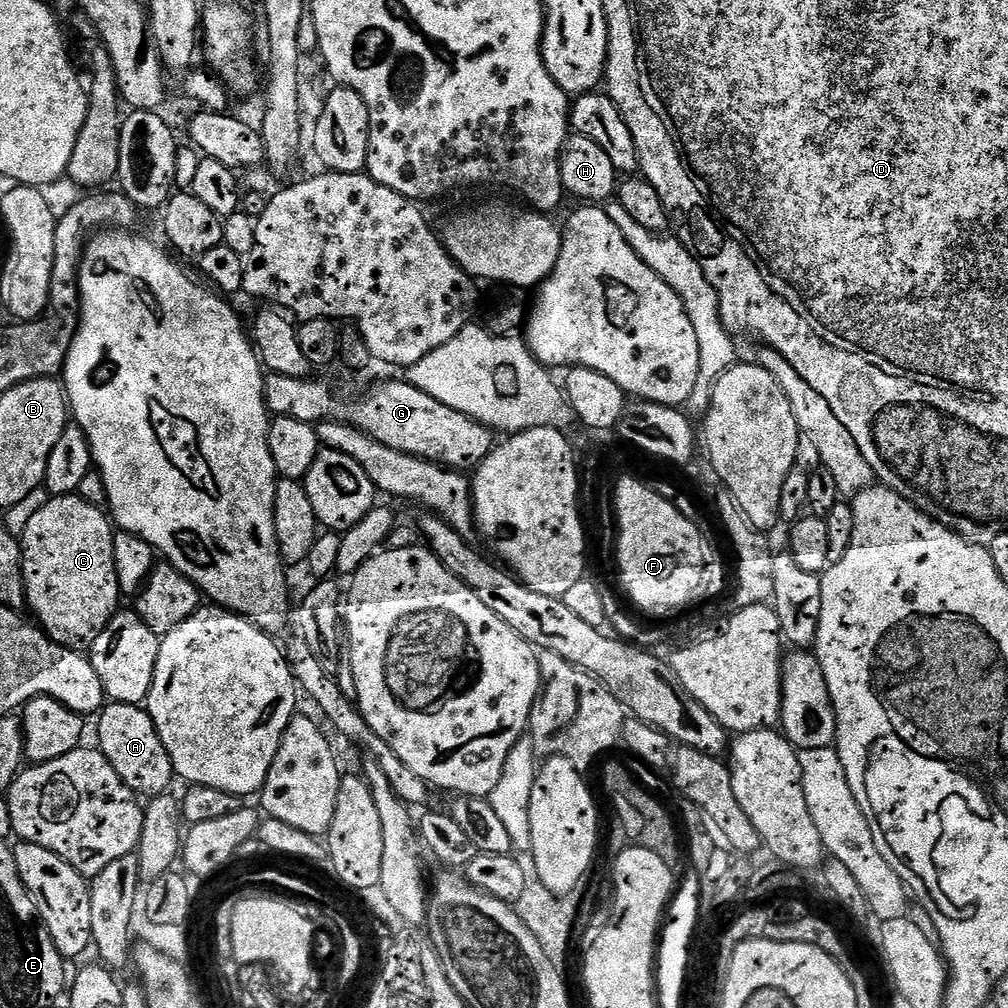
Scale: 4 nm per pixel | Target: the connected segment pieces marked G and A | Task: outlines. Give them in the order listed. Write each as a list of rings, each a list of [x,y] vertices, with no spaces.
[[[267,373],[264,400],[269,413],[275,417],[298,418],[311,425],[326,420],[340,421],[362,430],[391,449],[402,450],[411,456],[457,470],[473,469],[489,455],[495,445],[491,429],[445,403],[438,402],[436,398],[431,398],[405,379],[376,384],[366,394],[348,399],[340,398],[332,392],[328,383],[312,379],[310,376],[296,379],[289,375]]]
[[[105,703],[99,713],[100,725],[96,732],[100,735],[99,751],[118,770],[118,778],[126,782],[131,792],[144,798],[165,795],[174,781],[170,754],[166,754],[166,746],[162,746],[162,738],[158,738],[158,730],[150,718],[150,714],[139,704]]]

